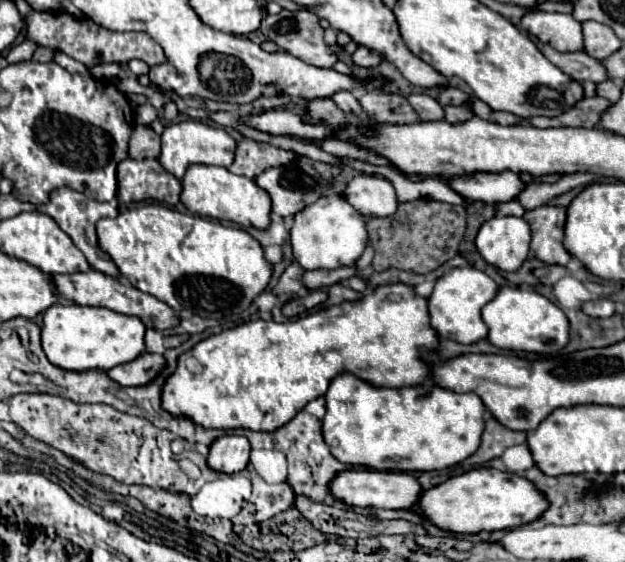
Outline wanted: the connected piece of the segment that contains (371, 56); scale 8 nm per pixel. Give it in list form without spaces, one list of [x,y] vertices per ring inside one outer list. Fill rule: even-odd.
[[[358,46],[356,52],[352,54],[352,62],[356,66],[362,66],[362,68],[376,68],[382,62],[382,58],[374,50],[368,50],[364,46]]]

